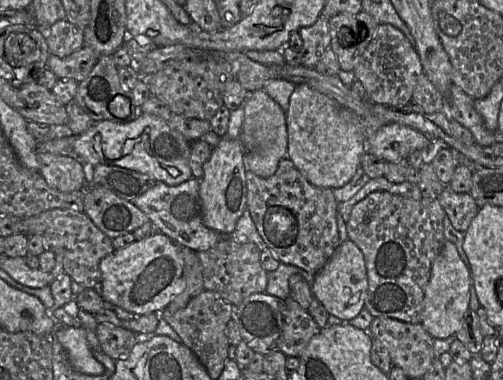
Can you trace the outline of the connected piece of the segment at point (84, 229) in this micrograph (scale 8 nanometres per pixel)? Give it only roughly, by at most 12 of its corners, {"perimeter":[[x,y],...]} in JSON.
{"perimeter":[[82,211],[23,219],[72,280],[100,292],[100,262],[115,248]]}

